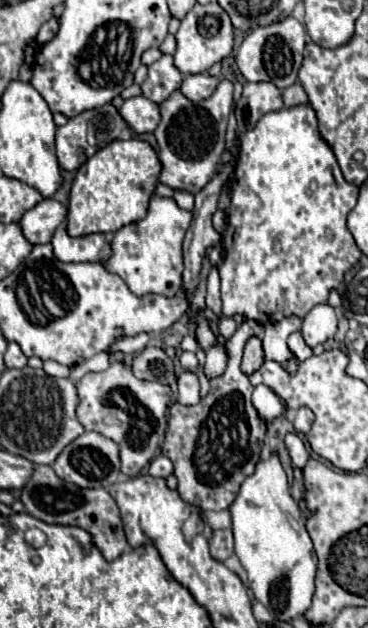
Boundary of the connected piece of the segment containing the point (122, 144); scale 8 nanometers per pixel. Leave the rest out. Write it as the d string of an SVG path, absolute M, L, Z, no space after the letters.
M137 138L113 140L91 156L79 170L69 194L67 234L85 236L93 232L109 234L145 218L149 198L157 186L161 162L155 150Z

